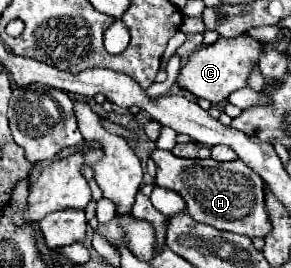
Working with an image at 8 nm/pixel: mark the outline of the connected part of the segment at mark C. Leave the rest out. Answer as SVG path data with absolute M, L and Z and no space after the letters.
M244 34L230 40L218 38L214 44L202 46L200 50L190 54L188 62L178 72L176 84L182 90L188 90L190 94L194 94L196 98L206 98L212 104L222 104L234 90L240 90L246 86L248 74L252 72L252 66L258 62L260 52L262 52L260 42Z

